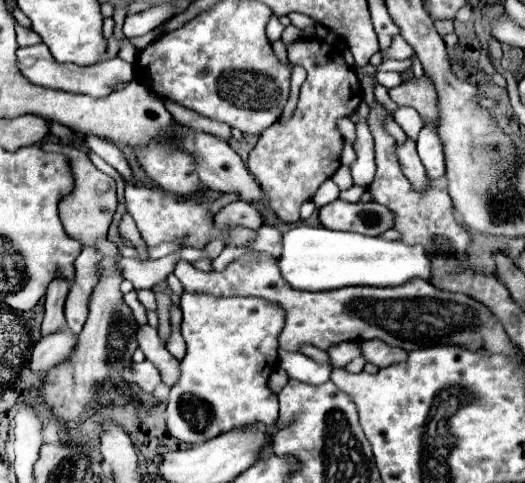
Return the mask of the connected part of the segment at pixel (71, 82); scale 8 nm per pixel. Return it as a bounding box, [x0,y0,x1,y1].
[18,44,134,98]

